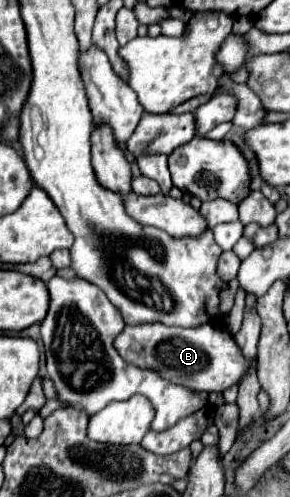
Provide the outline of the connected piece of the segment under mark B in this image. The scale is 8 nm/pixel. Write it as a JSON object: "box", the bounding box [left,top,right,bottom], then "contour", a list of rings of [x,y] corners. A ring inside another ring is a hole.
{"box":[113,323,247,391],"contour":[[[163,323],[125,325],[113,345],[127,363],[153,369],[163,379],[195,391],[225,391],[233,383],[239,383],[247,371],[247,359],[243,359],[233,337],[223,333],[223,329],[215,323],[197,327],[169,327]]]}

